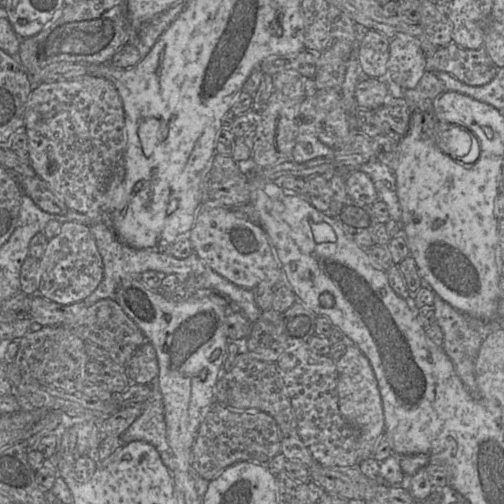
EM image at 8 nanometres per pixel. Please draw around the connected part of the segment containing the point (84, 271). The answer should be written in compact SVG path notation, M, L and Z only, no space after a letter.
M75 221L63 222L57 236L48 240L40 263L38 294L53 302L69 305L84 301L103 279L103 261L91 225Z

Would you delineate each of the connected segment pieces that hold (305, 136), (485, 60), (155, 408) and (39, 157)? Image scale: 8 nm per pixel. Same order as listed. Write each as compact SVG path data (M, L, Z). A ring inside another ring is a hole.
M300 123L298 125L292 161L300 164L316 158L333 158L334 151L318 139L312 123Z
M452 41L438 47L437 51L427 58L427 69L449 73L469 86L489 83L499 70L484 47L465 49Z
M160 396L146 402L141 415L121 436L123 443L144 441L151 444L159 453L164 465L173 471L173 455L166 438L163 402Z
M85 75L68 81L36 84L26 105L24 130L28 138L29 162L36 175L53 189L54 193L66 204L68 209L85 214L90 219L107 219L110 225L112 195L124 178L124 151L126 147L126 125L123 103L113 83L104 78Z

